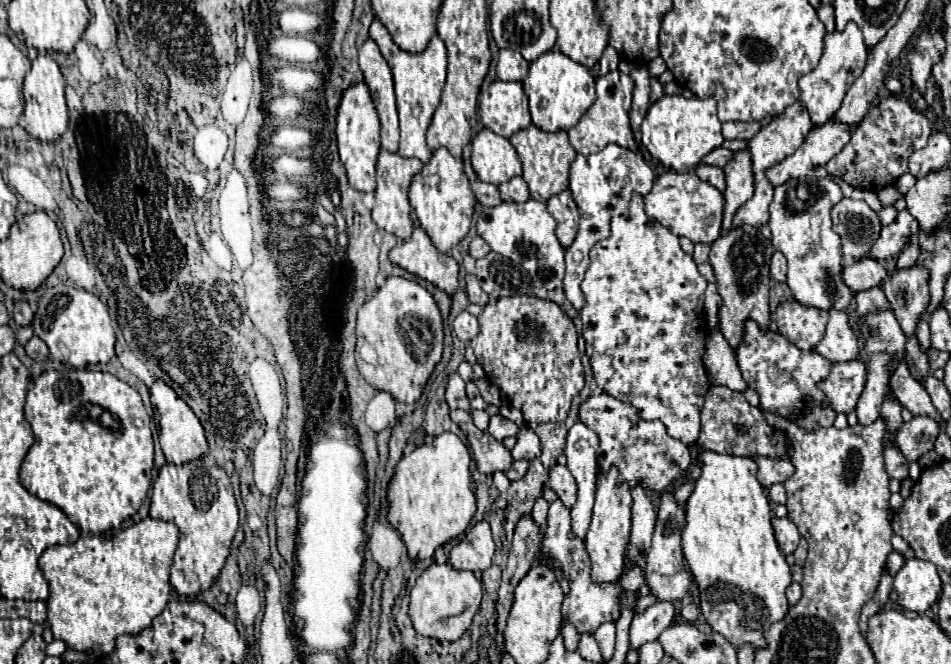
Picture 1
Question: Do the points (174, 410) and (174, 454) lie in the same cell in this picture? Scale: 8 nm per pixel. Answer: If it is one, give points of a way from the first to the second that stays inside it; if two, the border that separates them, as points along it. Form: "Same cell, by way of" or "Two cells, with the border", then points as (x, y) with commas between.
Same cell, by way of (178, 432)

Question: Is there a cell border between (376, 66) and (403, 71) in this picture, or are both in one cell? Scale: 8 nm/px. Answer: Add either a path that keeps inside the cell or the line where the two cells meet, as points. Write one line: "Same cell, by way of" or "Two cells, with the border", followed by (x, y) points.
Two cells, with the border (369, 38), (376, 42), (382, 57), (384, 57), (393, 73), (395, 98), (399, 115), (398, 151)

